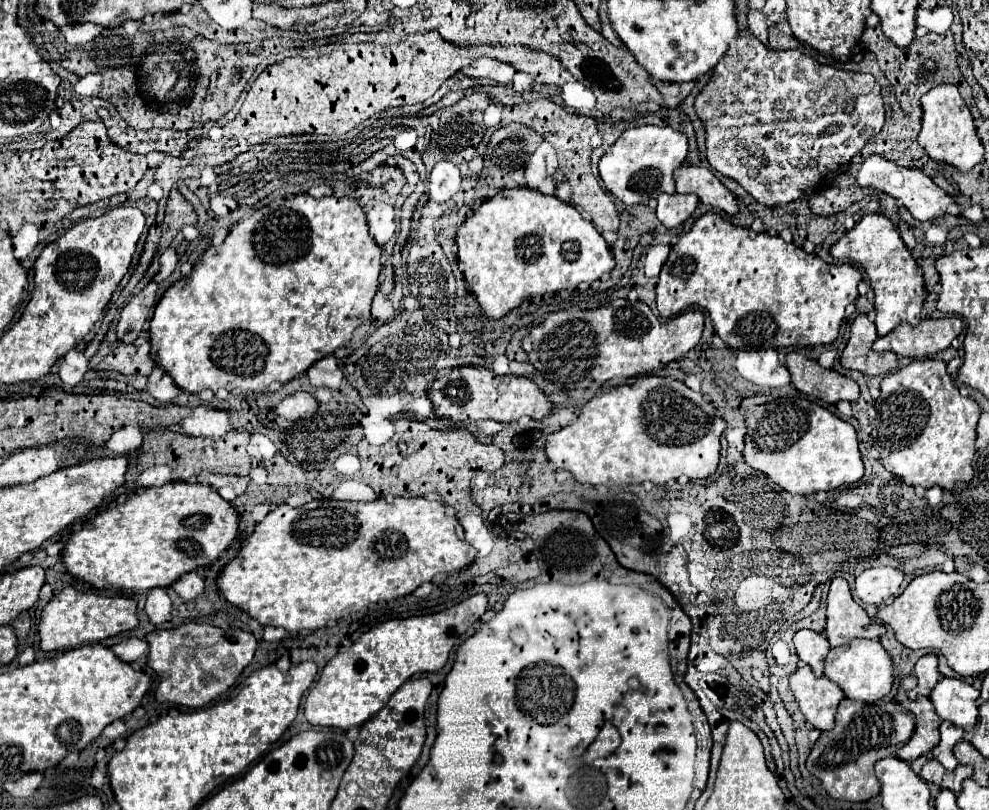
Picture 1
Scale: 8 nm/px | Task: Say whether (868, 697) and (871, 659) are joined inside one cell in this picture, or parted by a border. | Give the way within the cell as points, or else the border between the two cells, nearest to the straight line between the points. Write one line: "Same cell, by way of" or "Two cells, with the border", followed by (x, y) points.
Same cell, by way of (871, 679)

